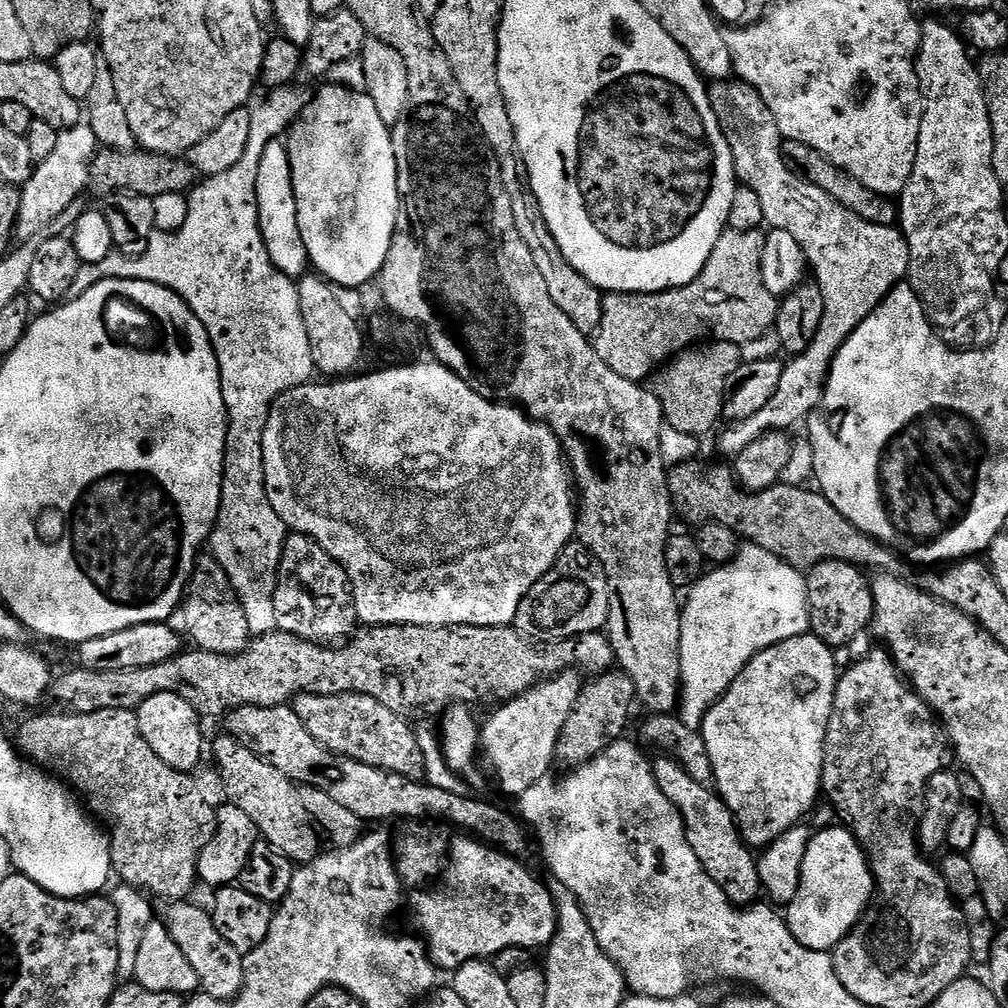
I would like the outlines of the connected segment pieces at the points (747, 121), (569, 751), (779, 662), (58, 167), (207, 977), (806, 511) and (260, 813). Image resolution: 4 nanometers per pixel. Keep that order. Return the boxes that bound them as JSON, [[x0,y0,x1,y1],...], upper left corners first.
[[711,82,910,458],[556,670,637,766],[698,634,838,846],[15,122,97,241],[162,898,244,1000],[668,459,909,578],[210,734,322,866]]

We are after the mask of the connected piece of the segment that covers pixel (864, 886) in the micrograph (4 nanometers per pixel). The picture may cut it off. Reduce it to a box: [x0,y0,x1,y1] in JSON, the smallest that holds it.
[786,827,874,953]

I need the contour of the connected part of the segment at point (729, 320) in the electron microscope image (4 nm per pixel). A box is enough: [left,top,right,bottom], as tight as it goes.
[594,228,778,382]

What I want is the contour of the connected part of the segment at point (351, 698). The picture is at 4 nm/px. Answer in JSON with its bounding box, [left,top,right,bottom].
[294,694,424,777]

